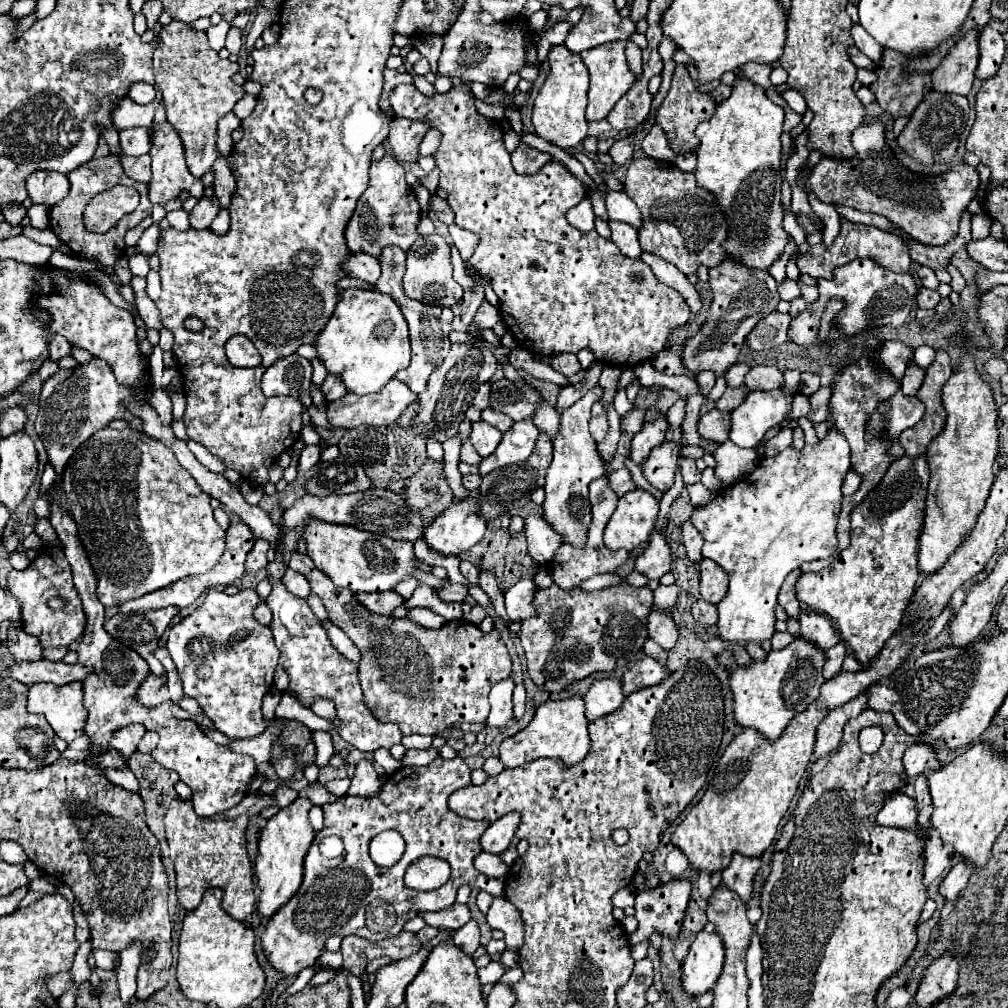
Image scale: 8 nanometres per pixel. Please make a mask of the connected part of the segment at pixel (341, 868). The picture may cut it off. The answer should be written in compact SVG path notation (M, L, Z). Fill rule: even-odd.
M437 758L427 766L399 768L383 782L377 796L341 796L337 802L325 804L325 826L315 836L305 856L305 880L301 892L297 892L297 896L293 896L293 900L263 926L261 948L267 962L281 974L299 974L303 968L317 962L325 948L325 940L333 934L355 934L371 942L397 936L403 930L403 924L419 912L449 908L455 902L459 886L465 884L485 890L491 896L503 896L505 878L483 876L473 866L473 860L481 854L479 838L489 824L461 818L455 812L449 812L447 806L447 798L471 782L469 774L471 768L463 758ZM383 830L397 830L405 840L405 852L391 868L377 866L369 856L371 838L375 832ZM325 836L339 836L343 840L341 856L325 858L319 852L319 842ZM421 856L437 856L449 862L451 878L441 888L417 892L405 886L405 868Z

